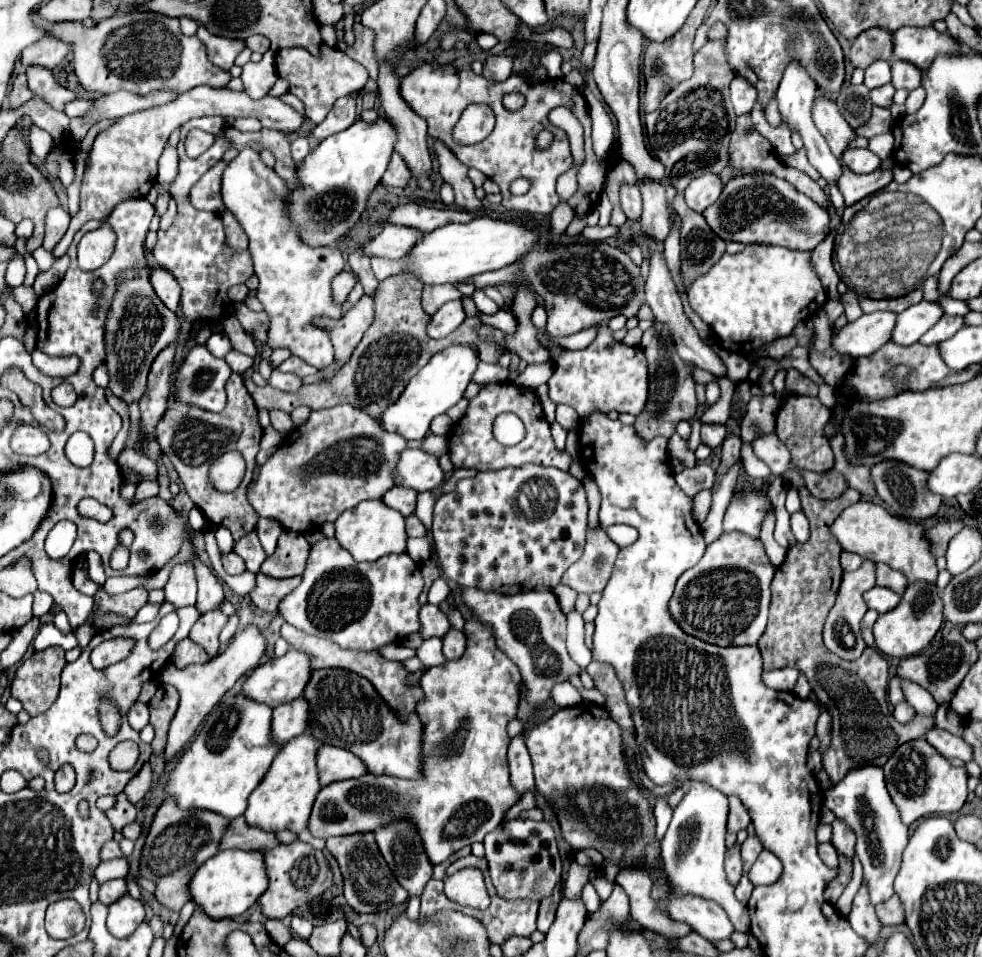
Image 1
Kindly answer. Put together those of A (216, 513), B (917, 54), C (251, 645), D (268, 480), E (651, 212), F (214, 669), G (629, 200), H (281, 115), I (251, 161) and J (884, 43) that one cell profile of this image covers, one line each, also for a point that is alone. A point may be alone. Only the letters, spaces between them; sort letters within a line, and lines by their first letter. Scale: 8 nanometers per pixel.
A
B
C F
D
E
G
H
I
J

